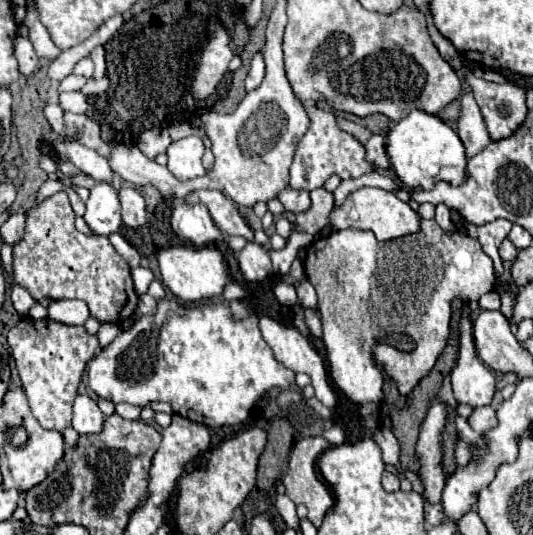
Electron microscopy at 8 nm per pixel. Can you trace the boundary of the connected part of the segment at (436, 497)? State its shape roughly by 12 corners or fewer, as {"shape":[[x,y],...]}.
{"shape":[[437,400],[419,430],[417,476],[423,498],[441,502],[441,436],[447,406]]}

